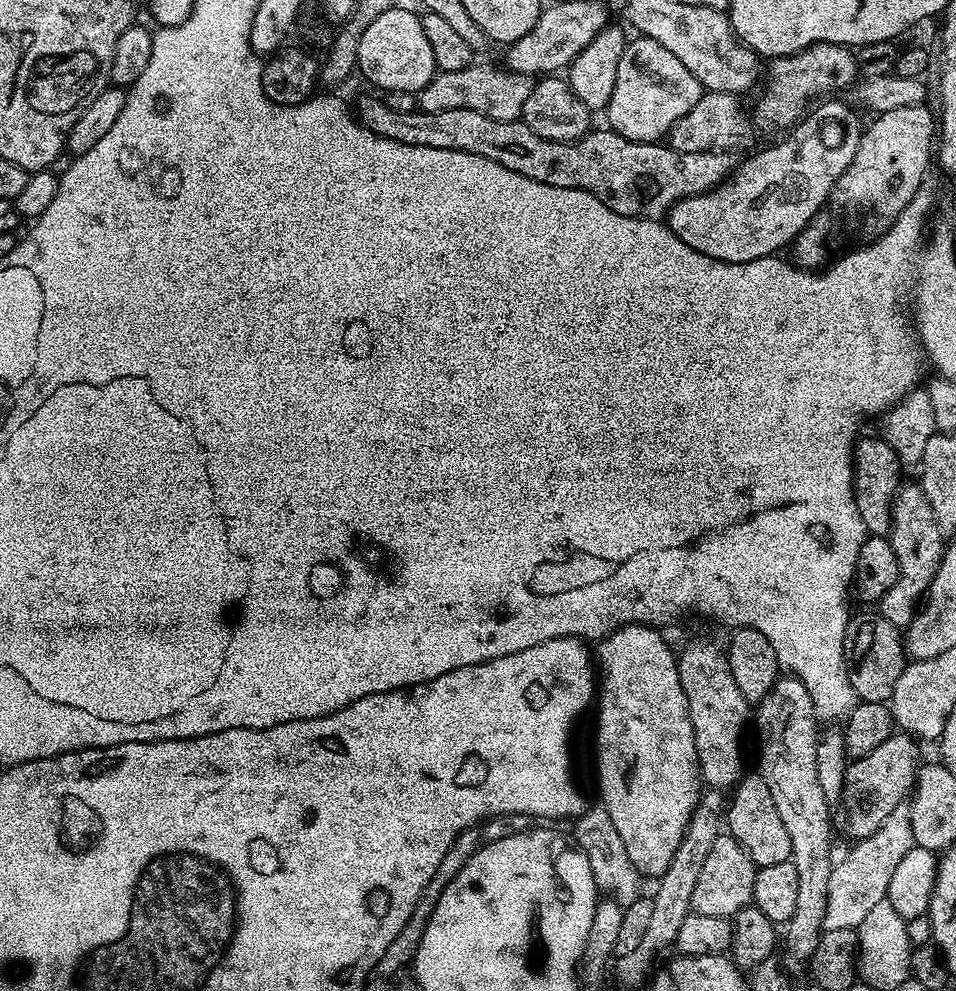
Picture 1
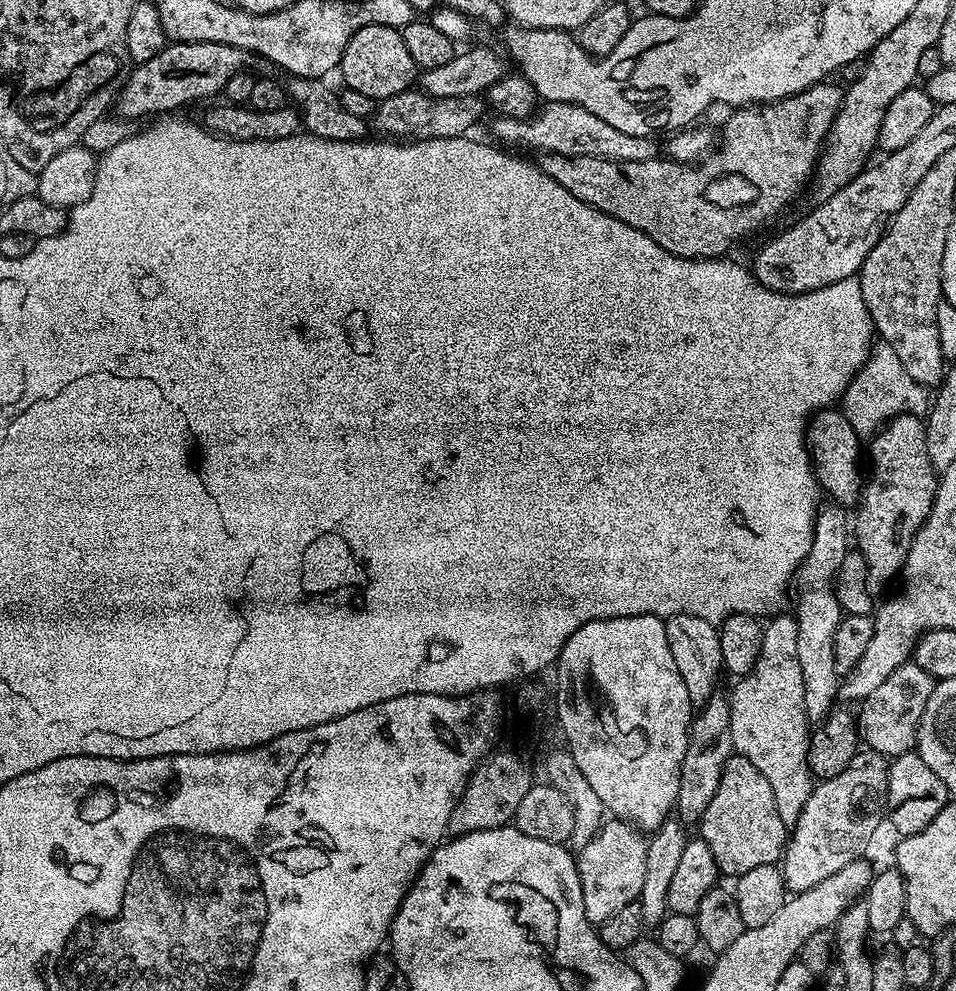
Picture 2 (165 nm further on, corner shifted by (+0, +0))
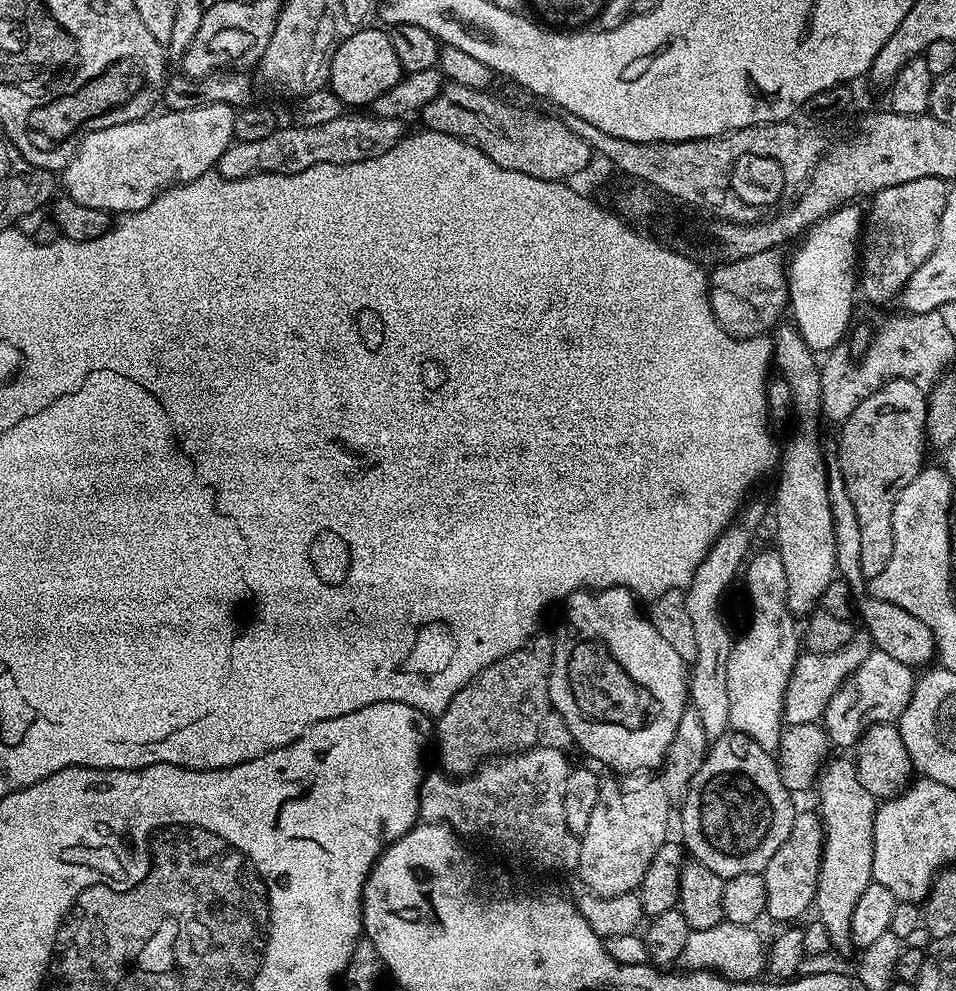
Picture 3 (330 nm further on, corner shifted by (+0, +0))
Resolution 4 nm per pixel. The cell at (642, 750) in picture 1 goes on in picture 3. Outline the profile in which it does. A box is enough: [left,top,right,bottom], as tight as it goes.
[548,588,690,774]

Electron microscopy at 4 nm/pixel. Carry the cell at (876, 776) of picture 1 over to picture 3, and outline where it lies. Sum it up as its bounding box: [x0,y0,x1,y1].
[762,811,824,922]

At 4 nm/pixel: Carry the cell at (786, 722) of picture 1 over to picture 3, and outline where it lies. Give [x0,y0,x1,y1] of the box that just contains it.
[726,550,802,753]

